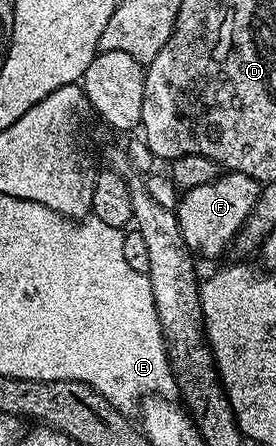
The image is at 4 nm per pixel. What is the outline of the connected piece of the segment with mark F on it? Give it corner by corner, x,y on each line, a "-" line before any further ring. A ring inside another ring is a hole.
225,172
209,184
199,184
199,188
184,191
175,213
181,225
183,240
190,251
197,256
202,254
205,258
213,258
227,250
247,220
257,199
258,189
259,184
253,178

